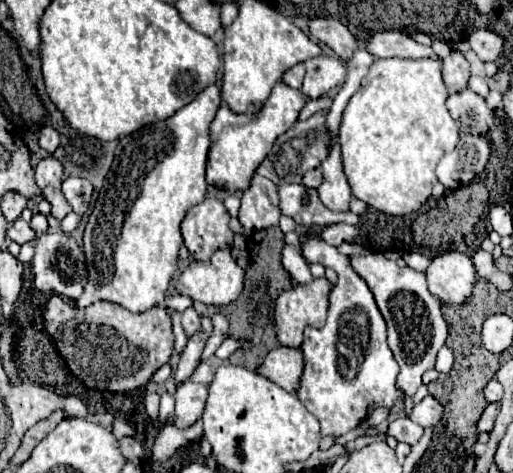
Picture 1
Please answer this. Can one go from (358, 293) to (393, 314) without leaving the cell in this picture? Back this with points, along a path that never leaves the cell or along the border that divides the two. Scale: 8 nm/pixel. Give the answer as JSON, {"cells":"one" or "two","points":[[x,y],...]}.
{"cells":"two","points":[[351,257],[352,268],[354,268],[360,278],[366,281],[378,305],[378,310],[380,310],[384,317],[387,326],[387,343],[393,354]]}

